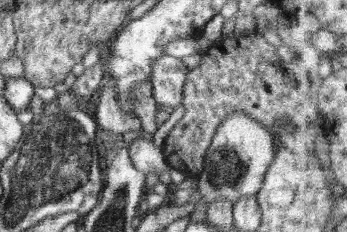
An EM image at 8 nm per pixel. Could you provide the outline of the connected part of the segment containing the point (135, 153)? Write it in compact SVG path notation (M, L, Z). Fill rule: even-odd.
M138 137L129 144L127 150L130 161L137 170L144 173L153 172L158 177L160 171L170 171L162 148L154 146L152 141Z

